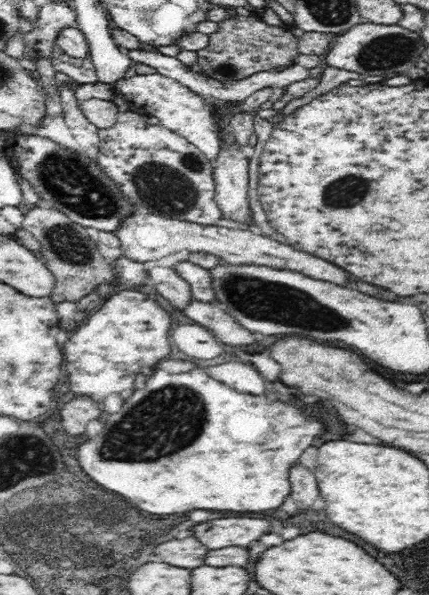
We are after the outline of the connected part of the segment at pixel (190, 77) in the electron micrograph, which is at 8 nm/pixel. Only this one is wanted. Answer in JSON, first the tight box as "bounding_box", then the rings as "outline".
{"bounding_box":[123,47,311,103],"outline":[[[143,47],[143,49],[123,49],[123,53],[127,53],[127,57],[131,59],[131,61],[135,61],[135,63],[143,63],[143,65],[149,65],[149,67],[155,67],[157,69],[157,73],[161,73],[161,75],[165,75],[165,77],[171,77],[171,79],[175,79],[175,81],[179,81],[181,85],[185,85],[185,87],[189,87],[191,91],[195,91],[197,95],[205,95],[205,97],[213,97],[213,99],[219,99],[219,101],[227,101],[227,103],[235,103],[235,101],[245,101],[247,97],[251,97],[253,93],[257,93],[257,91],[261,91],[261,89],[267,89],[267,87],[271,87],[271,89],[277,89],[277,87],[289,87],[289,85],[293,85],[293,83],[301,83],[301,81],[305,81],[305,79],[309,79],[309,75],[311,75],[311,71],[309,69],[305,69],[305,67],[299,67],[299,65],[289,65],[289,67],[285,67],[283,71],[279,71],[279,73],[275,73],[275,71],[263,71],[263,73],[257,73],[257,75],[251,75],[251,77],[247,77],[247,79],[239,79],[239,81],[231,81],[231,83],[221,83],[221,81],[217,81],[217,79],[209,79],[209,77],[203,77],[203,75],[199,75],[199,73],[195,73],[195,71],[191,71],[187,65],[183,65],[177,57],[167,57],[167,55],[161,55],[159,51],[155,51],[155,49],[147,49],[147,47]]]}

